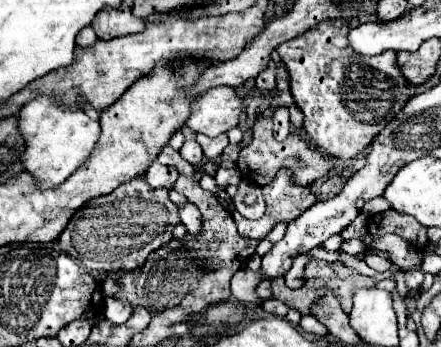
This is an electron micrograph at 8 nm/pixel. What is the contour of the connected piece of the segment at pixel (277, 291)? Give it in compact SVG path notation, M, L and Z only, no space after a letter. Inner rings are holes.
M311 260L307 266L305 266L305 284L297 290L291 290L283 278L275 278L271 282L271 290L273 290L273 298L285 302L289 308L297 310L299 314L309 314L309 308L311 304L315 304L321 296L325 296L325 292L333 292L341 304L341 308L349 314L351 312L351 298L353 294L359 290L359 288L369 288L369 286L375 286L377 280L375 278L369 278L369 276L363 276L351 268L347 268L345 264L341 262L325 262L325 260Z

